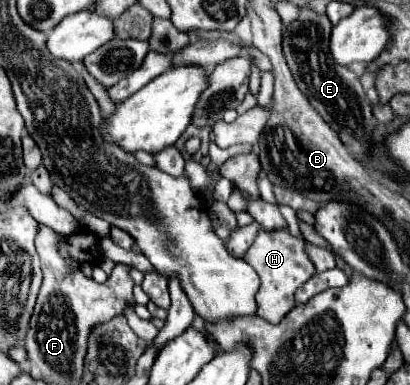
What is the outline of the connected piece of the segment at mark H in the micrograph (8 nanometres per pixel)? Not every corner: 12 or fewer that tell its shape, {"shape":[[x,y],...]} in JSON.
{"shape":[[260,229],[244,255],[256,315],[278,323],[316,273],[306,239]]}

